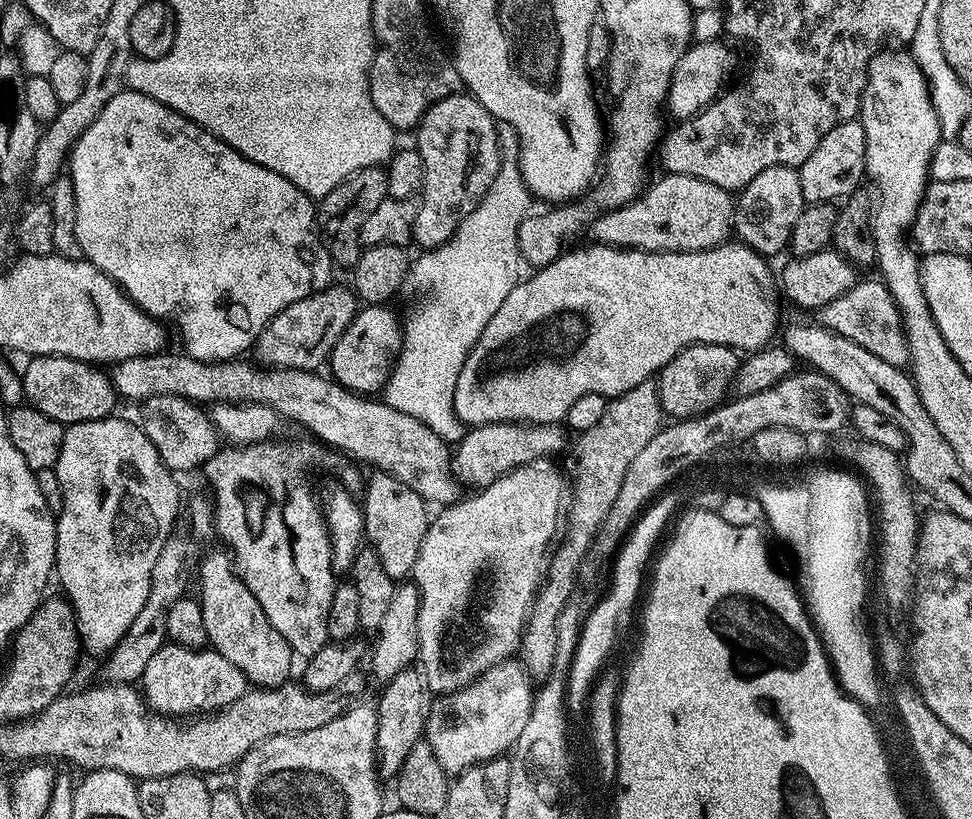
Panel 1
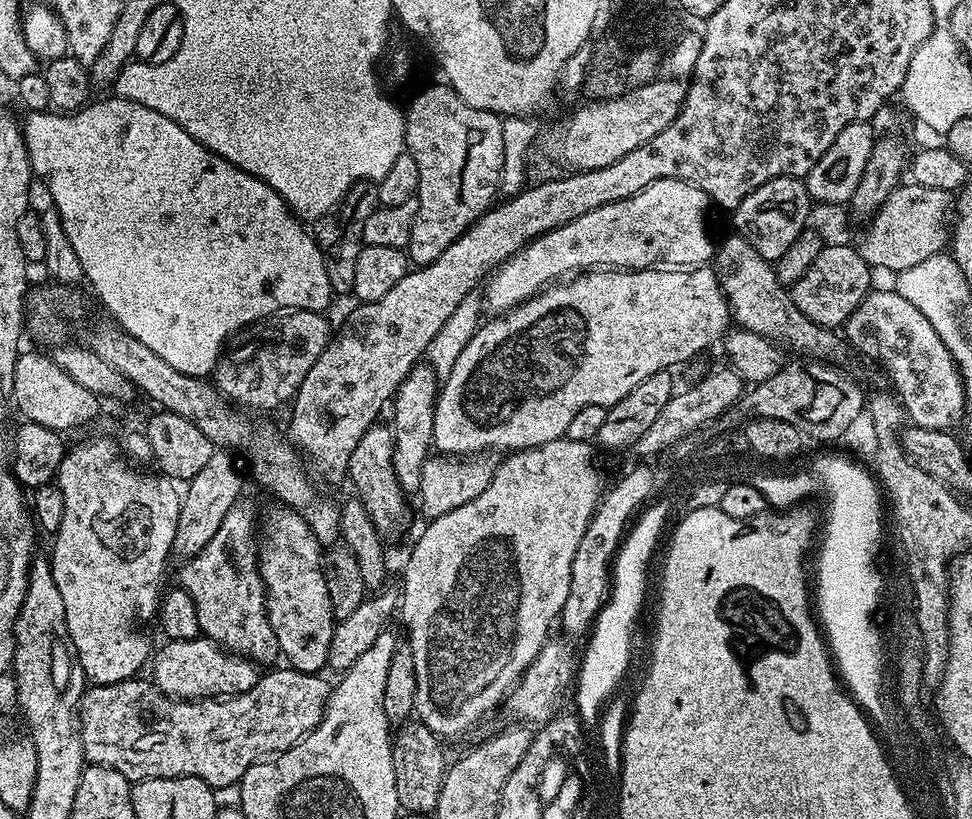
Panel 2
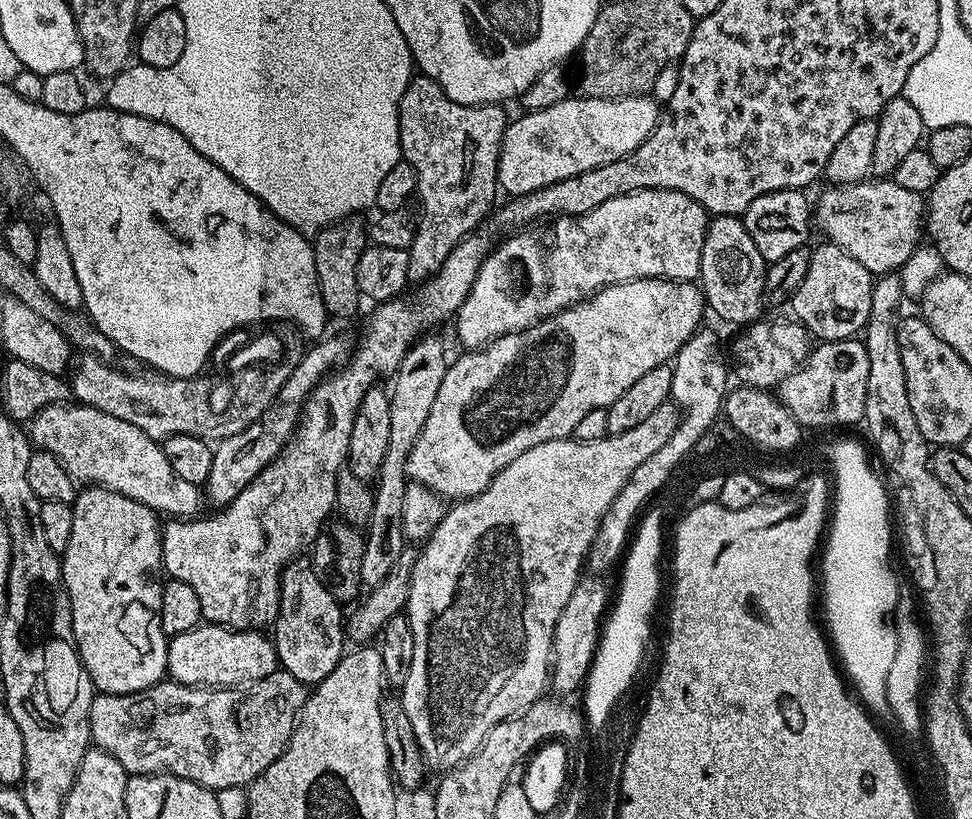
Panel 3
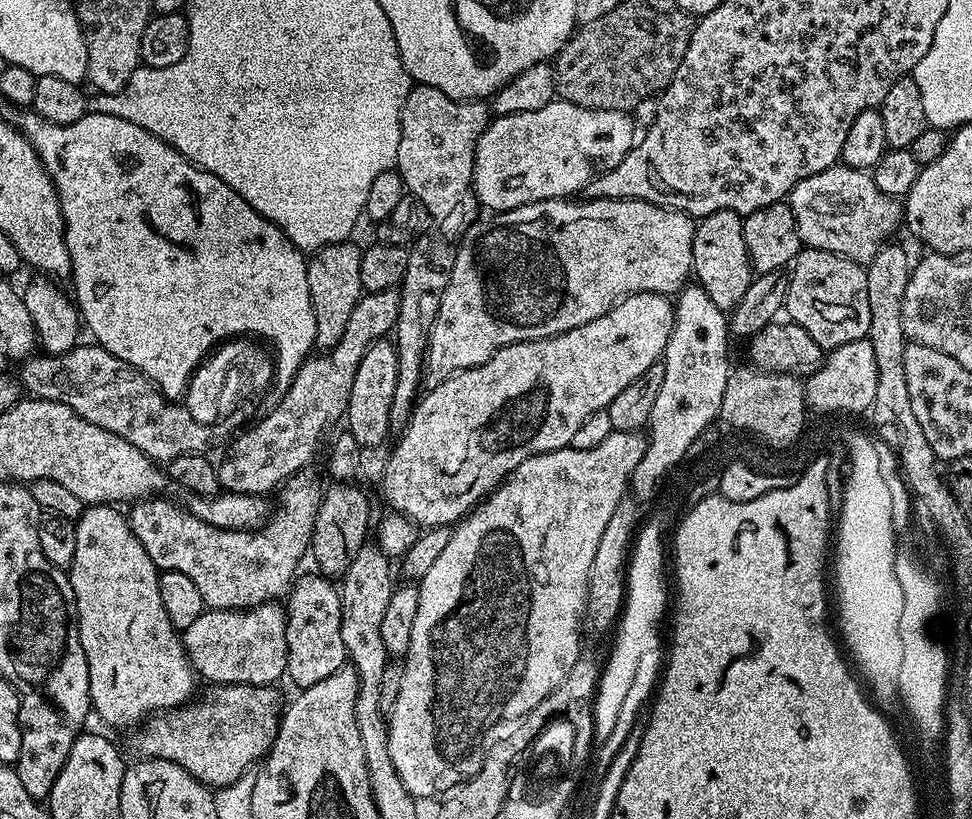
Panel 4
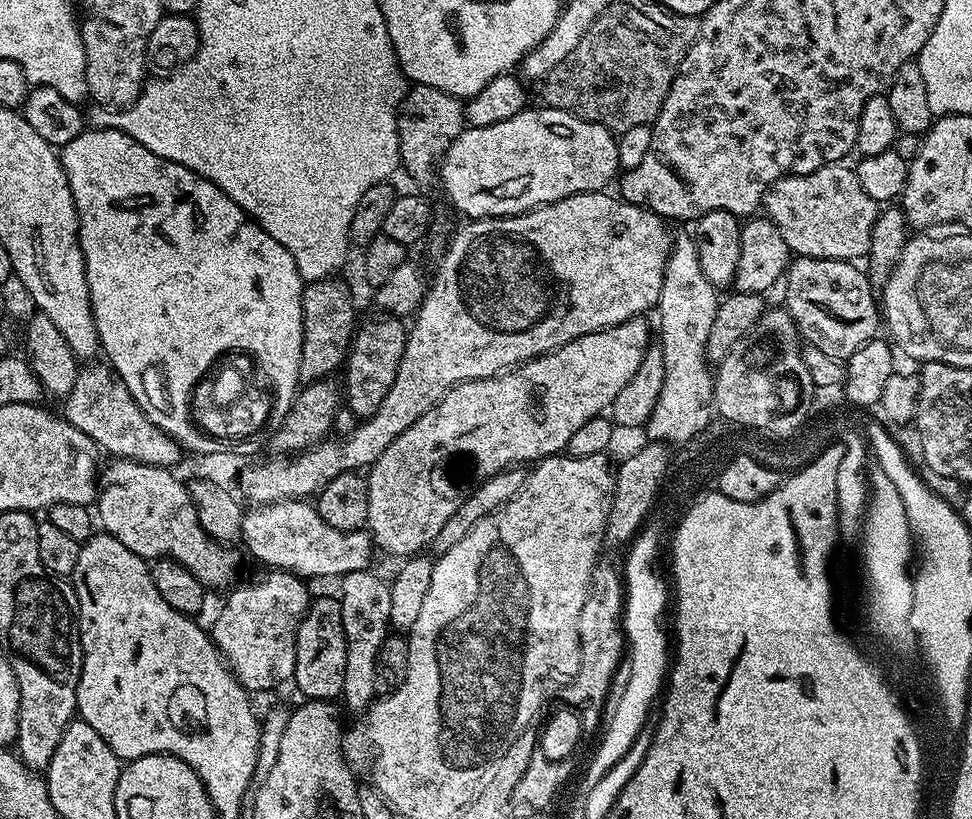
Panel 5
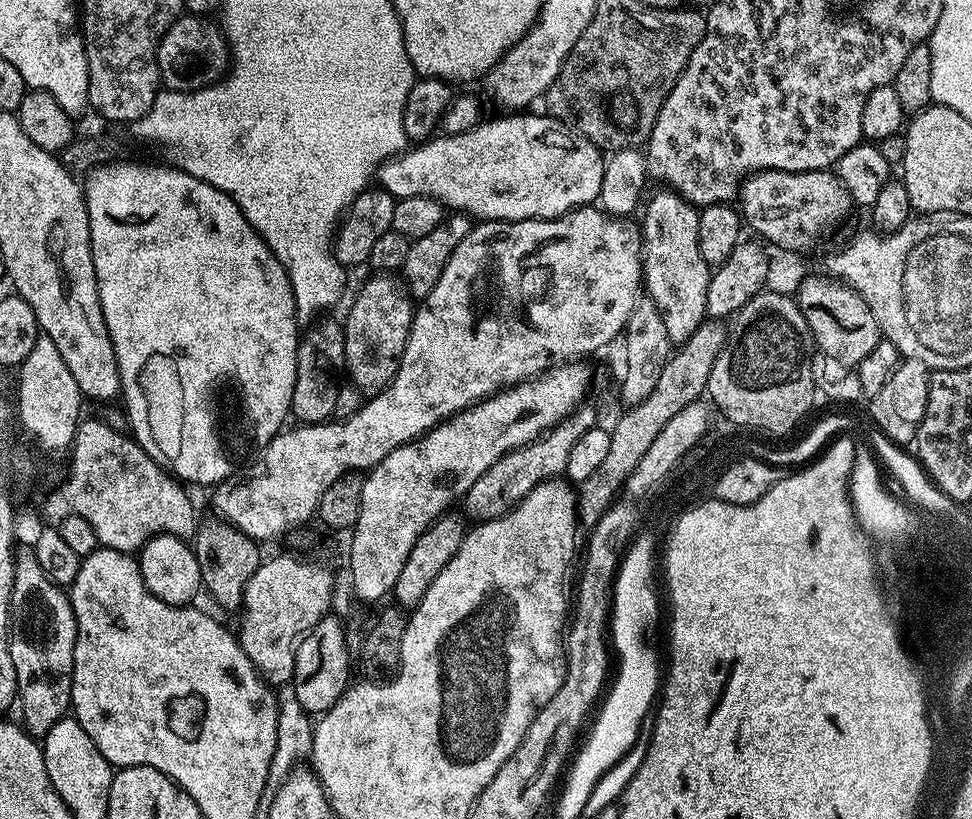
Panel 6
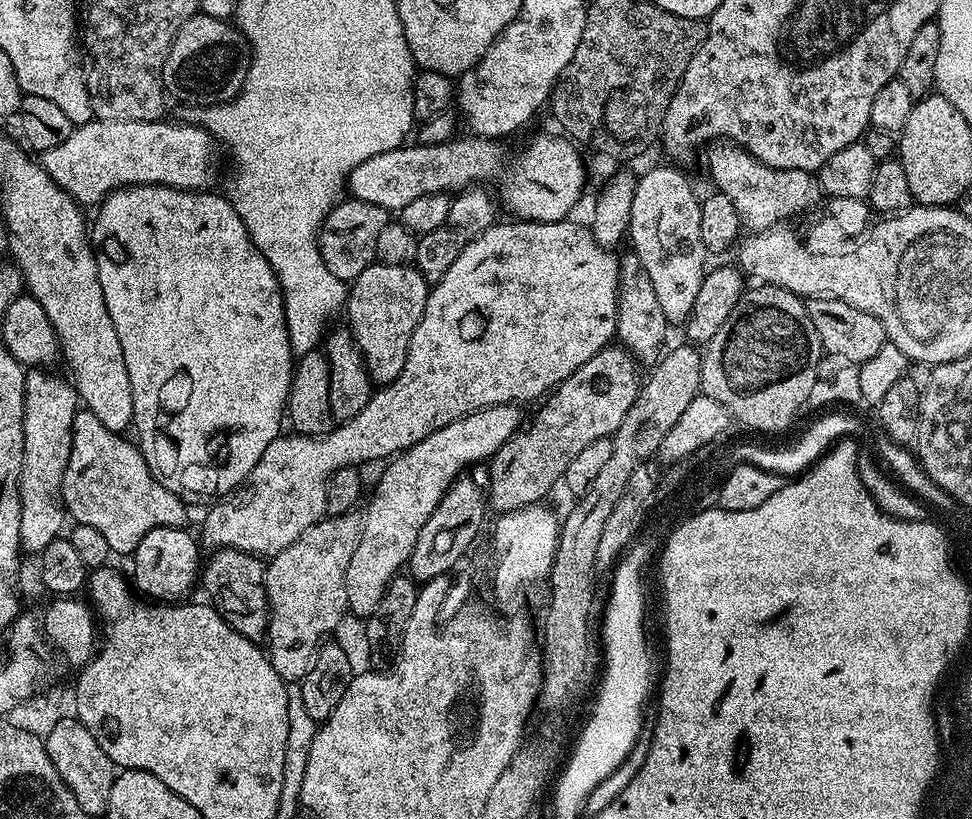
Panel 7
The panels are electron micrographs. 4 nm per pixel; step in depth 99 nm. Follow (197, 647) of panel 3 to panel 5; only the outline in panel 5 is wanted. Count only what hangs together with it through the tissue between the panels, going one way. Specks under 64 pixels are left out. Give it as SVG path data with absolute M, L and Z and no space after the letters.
M272 570L261 580L256 580L253 584L246 584L242 588L236 586L227 593L228 601L224 604L224 609L216 616L216 621L210 627L210 635L216 643L216 649L232 675L243 688L249 693L268 692L271 688L276 688L279 684L291 681L294 677L294 666L296 665L296 635L298 626L302 622L304 615L308 613L310 595L308 588L301 577L283 570Z

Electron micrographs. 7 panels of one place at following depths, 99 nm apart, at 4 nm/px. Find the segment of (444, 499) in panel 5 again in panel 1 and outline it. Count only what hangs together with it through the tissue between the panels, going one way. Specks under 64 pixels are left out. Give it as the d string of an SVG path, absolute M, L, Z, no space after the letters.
M587 242L581 248L569 247L560 253L554 262L544 268L535 269L532 277L521 279L520 283L510 290L510 295L494 318L486 322L478 342L470 350L466 362L462 366L462 374L458 374L458 386L454 386L454 410L458 418L466 426L478 424L560 424L566 410L582 394L602 394L606 397L622 395L626 390L634 390L642 382L653 379L661 368L668 364L684 348L691 344L721 344L727 348L735 348L744 354L751 354L759 349L767 348L773 343L772 335L777 335L780 320L780 308L776 305L778 284L774 272L768 269L769 261L743 242L725 242L713 248L703 248L697 252L644 252L641 248L616 248L613 244Z

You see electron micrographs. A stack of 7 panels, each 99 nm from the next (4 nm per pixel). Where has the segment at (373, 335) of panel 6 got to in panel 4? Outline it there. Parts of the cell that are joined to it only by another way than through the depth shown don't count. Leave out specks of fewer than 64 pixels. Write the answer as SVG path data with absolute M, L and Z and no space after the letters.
M391 339L376 340L362 354L354 386L350 386L350 402L346 413L346 430L354 434L361 449L376 448L390 436L390 402L394 402L394 386L398 386L398 354Z

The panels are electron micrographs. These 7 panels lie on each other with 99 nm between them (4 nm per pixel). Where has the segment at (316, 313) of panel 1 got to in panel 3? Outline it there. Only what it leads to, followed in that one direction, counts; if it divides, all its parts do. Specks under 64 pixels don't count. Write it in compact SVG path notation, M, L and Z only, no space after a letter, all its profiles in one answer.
M280 322L273 328L276 328L273 332L254 337L245 348L238 349L229 358L232 397L224 412L219 412L208 401L206 389L192 385L195 383L163 374L135 376L132 372L115 368L115 363L91 354L81 355L75 361L70 372L70 392L79 403L88 404L106 414L114 414L114 418L122 418L122 422L130 422L130 426L138 426L138 430L142 430L142 434L151 440L163 442L171 436L190 434L199 440L219 442L246 430L246 426L262 418L262 414L274 402L278 390L282 390L286 378L294 374L294 366L298 366L304 357L306 344L295 324Z

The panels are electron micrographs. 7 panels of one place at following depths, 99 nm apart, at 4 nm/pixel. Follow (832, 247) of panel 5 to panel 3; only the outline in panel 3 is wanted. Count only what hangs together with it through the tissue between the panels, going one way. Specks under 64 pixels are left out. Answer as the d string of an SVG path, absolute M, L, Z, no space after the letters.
M865 178L859 180L856 184L837 184L828 186L828 189L820 196L820 205L815 205L815 215L818 217L818 224L824 227L824 232L831 243L838 245L842 250L846 250L846 254L850 254L850 258L854 258L858 262L862 262L862 266L866 266L866 270L873 274L890 274L895 270L899 270L906 262L906 258L910 258L910 254L918 247L922 240L922 229L926 224L926 200L921 193L914 190L906 190L906 186L898 186L895 179L892 178Z

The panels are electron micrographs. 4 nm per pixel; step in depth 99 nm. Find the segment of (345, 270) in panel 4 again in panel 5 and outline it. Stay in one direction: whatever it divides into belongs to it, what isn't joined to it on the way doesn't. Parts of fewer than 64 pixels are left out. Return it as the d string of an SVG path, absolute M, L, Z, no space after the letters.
M329 278L309 283L302 298L304 315L304 333L302 334L302 362L300 363L301 381L327 380L345 367L348 350L352 347L352 338L358 327L356 304L352 301L352 292L340 281Z

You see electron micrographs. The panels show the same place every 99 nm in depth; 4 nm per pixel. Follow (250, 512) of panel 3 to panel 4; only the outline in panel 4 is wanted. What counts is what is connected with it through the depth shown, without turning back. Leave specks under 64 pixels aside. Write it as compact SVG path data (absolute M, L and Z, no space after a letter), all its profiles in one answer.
M308 470L296 473L279 489L280 508L278 504L268 523L259 530L226 530L218 526L210 526L194 518L194 514L190 514L187 507L180 505L179 508L174 501L164 500L165 498L149 498L133 503L127 518L138 542L146 546L146 554L150 554L157 570L186 574L186 578L191 578L194 586L198 586L199 592L202 593L205 609L256 608L259 604L280 602L287 597L298 576L296 567L299 566L300 559L309 551L314 518L322 495L321 485L316 485L316 480L310 473L311 471Z

